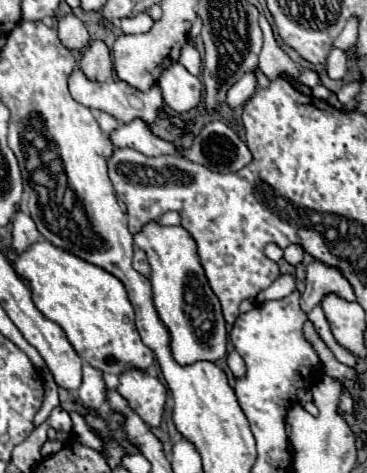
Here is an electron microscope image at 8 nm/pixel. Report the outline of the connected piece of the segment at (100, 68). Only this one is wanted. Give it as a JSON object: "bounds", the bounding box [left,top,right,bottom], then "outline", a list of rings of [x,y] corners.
{"bounds":[80,41,114,83],"outline":[[[102,41],[90,43],[82,53],[80,69],[84,71],[86,77],[90,77],[90,81],[100,81],[102,83],[102,81],[112,79],[114,69],[112,69],[110,49]]]}

